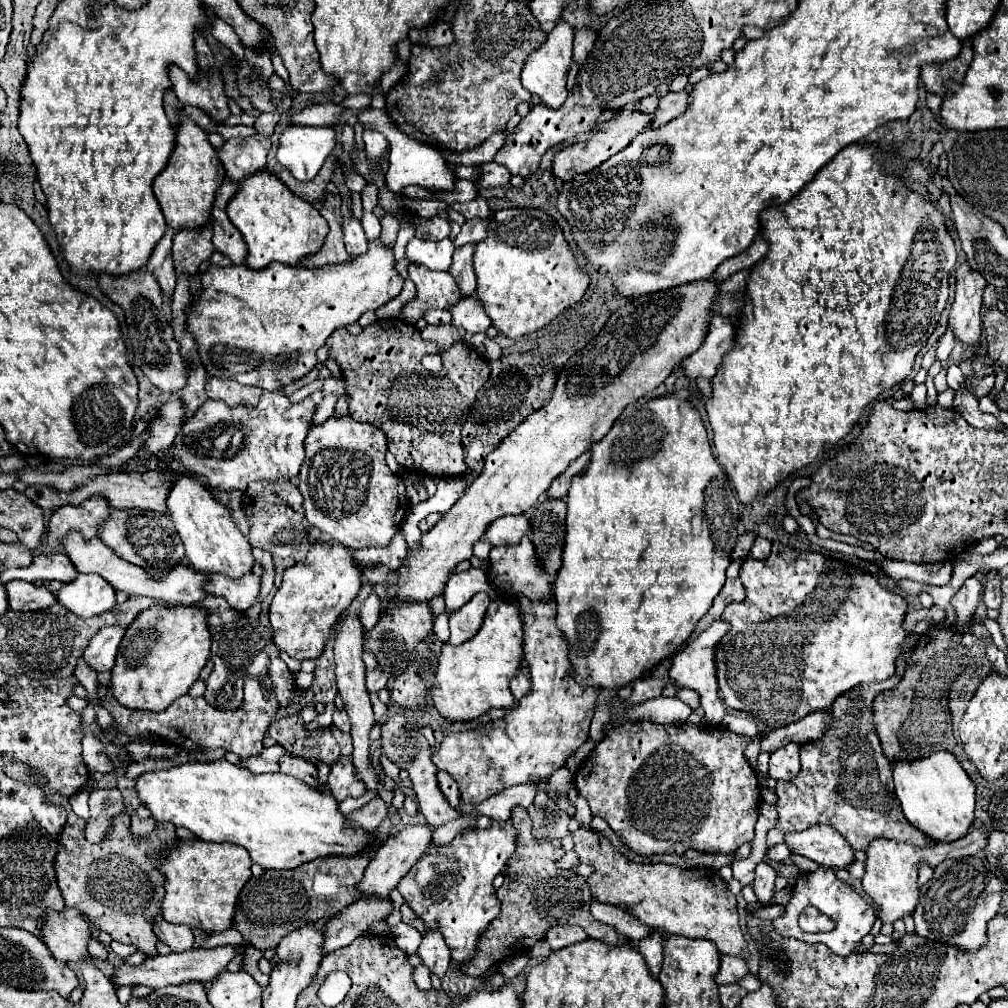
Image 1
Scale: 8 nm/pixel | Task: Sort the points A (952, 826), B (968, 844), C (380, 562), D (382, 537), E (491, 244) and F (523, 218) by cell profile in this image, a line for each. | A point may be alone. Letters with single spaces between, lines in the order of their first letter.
A
B
C
D
E F

